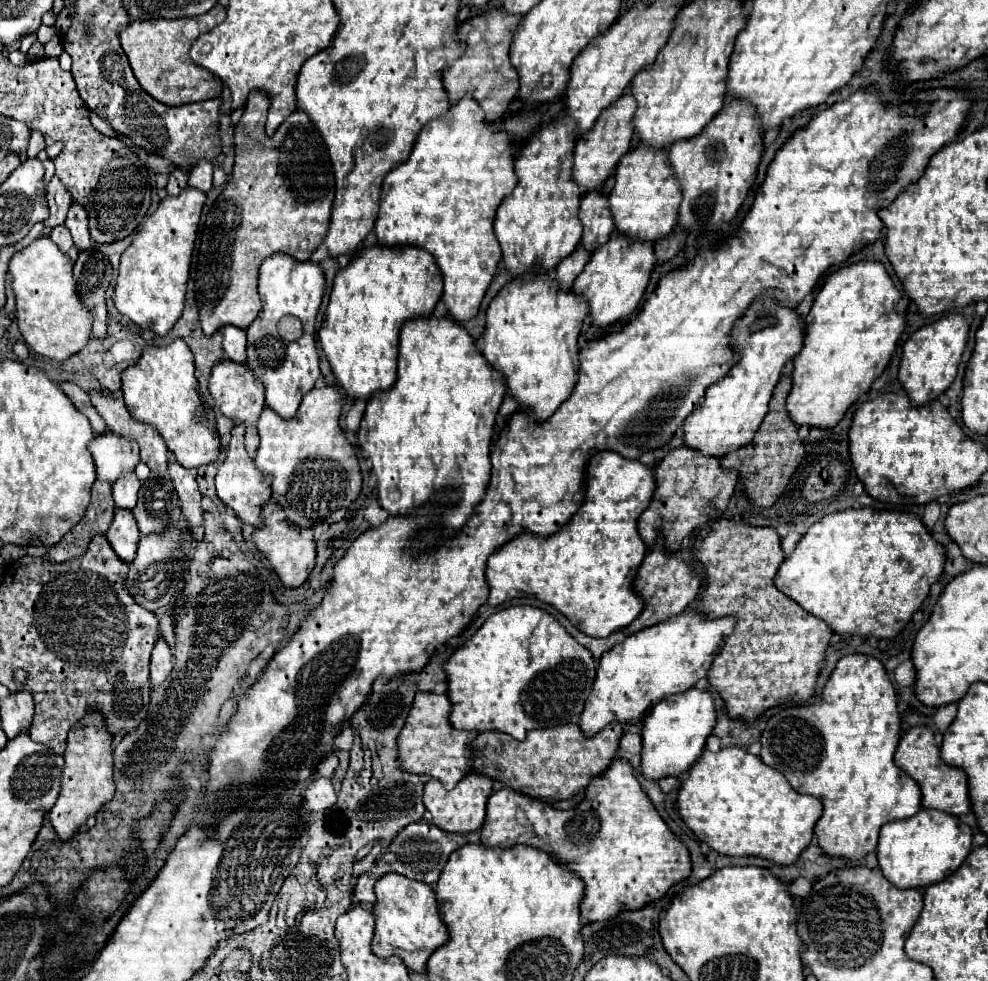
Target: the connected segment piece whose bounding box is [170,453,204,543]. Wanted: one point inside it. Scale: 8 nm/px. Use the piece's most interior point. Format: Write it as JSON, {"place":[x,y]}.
{"place":[184,480]}

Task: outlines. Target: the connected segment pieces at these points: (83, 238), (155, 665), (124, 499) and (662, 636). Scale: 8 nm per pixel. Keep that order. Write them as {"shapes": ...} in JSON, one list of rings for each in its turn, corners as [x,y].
{"shapes":[[[[74,203],[68,211],[68,217],[66,217],[66,223],[64,223],[74,239],[74,245],[78,251],[88,251],[92,247],[92,241],[90,241],[90,233],[88,233],[88,217],[86,217],[86,211],[84,207],[80,207],[78,203]]],[[[158,639],[154,651],[152,651],[152,663],[150,663],[150,685],[160,687],[166,677],[172,671],[172,651],[168,649],[164,639]]],[[[134,473],[120,479],[120,483],[114,483],[114,503],[116,503],[116,507],[118,509],[134,509],[136,501],[138,501],[138,489],[140,489],[140,481]]],[[[688,607],[682,613],[628,635],[622,643],[616,643],[600,657],[596,681],[580,717],[580,729],[584,735],[592,737],[612,721],[638,723],[650,705],[658,703],[666,695],[690,689],[708,673],[712,659],[720,653],[722,641],[734,629],[736,619],[732,617],[708,619],[702,611]]]]}

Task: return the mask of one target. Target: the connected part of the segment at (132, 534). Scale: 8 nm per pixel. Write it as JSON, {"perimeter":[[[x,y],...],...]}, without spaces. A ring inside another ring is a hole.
{"perimeter":[[[116,511],[112,525],[106,533],[106,539],[108,539],[110,547],[114,549],[114,553],[124,563],[132,563],[132,559],[136,555],[136,545],[140,541],[140,531],[136,527],[132,511]]]}

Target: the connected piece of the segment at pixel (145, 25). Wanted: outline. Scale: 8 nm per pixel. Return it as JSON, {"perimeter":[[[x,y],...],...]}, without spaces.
{"perimeter":[[[216,5],[204,15],[188,17],[188,19],[132,21],[120,33],[120,43],[140,87],[148,95],[152,95],[156,101],[170,105],[170,107],[220,97],[222,83],[210,71],[196,67],[188,57],[188,49],[198,39],[198,35],[214,29],[224,19],[226,19],[226,9],[222,5]]]}

